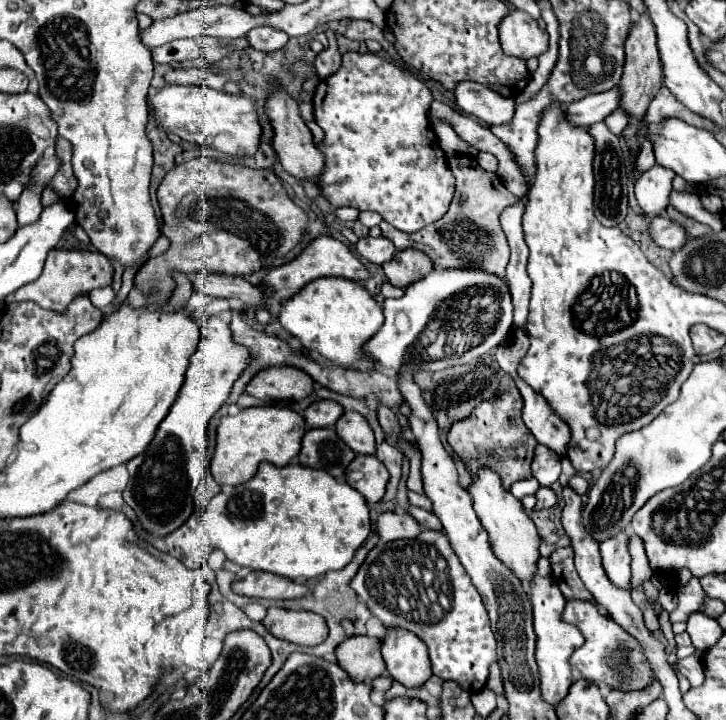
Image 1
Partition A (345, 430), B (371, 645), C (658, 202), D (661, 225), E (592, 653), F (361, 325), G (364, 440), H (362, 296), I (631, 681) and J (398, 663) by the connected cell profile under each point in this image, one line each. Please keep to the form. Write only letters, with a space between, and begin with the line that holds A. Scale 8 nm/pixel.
A G
B
C
D
E I
F H
J

